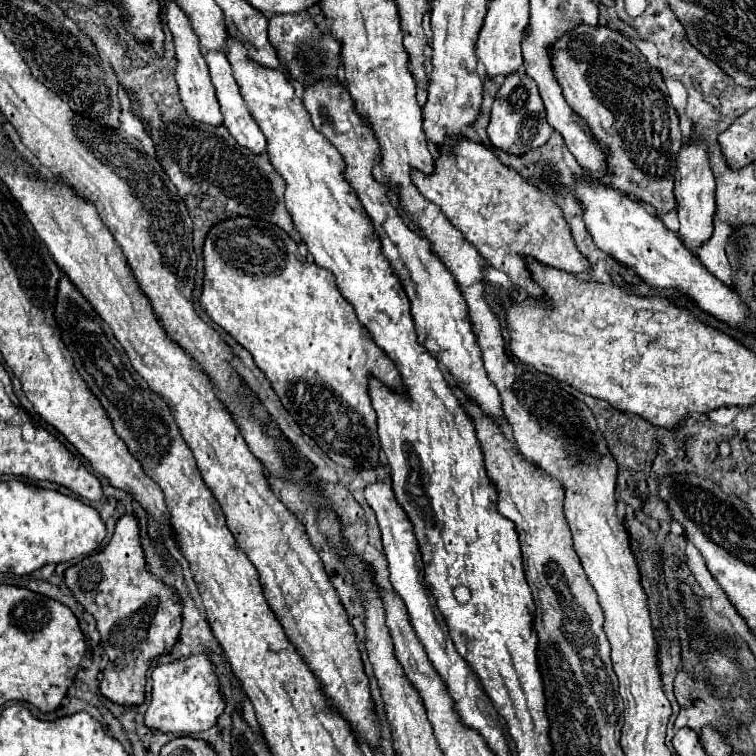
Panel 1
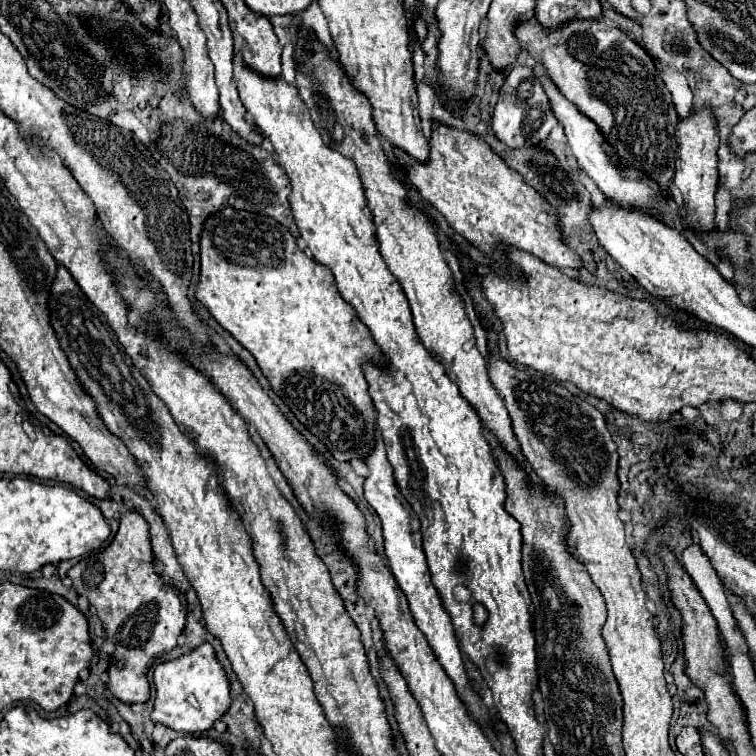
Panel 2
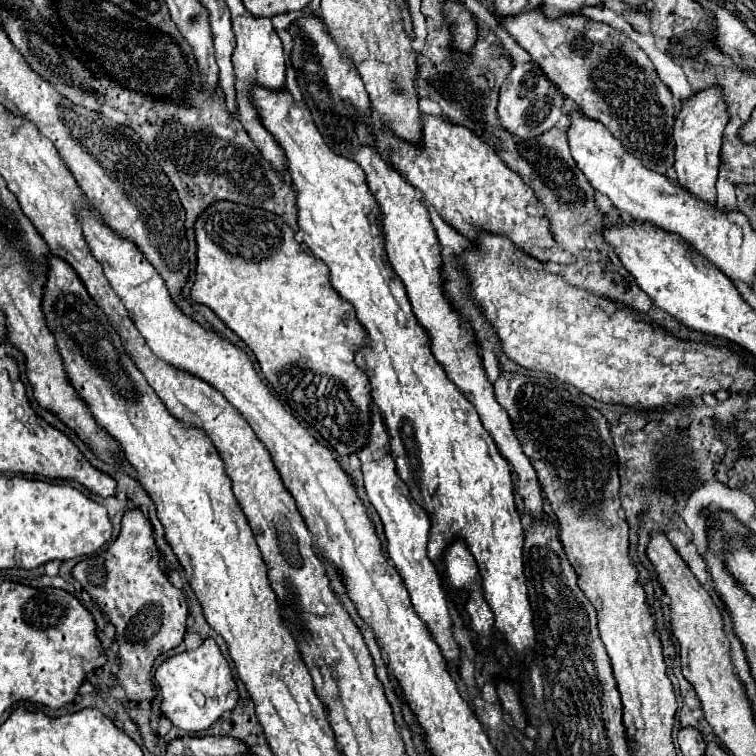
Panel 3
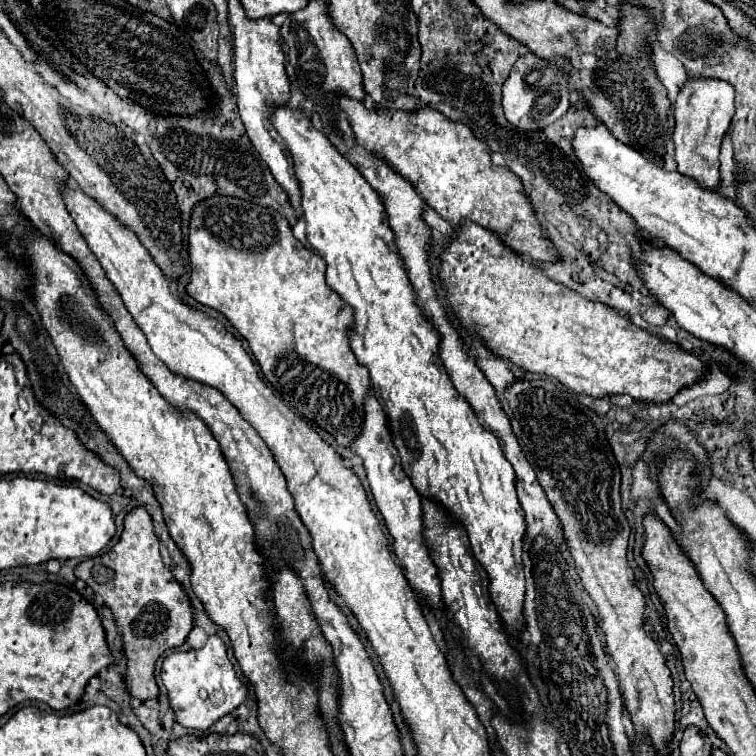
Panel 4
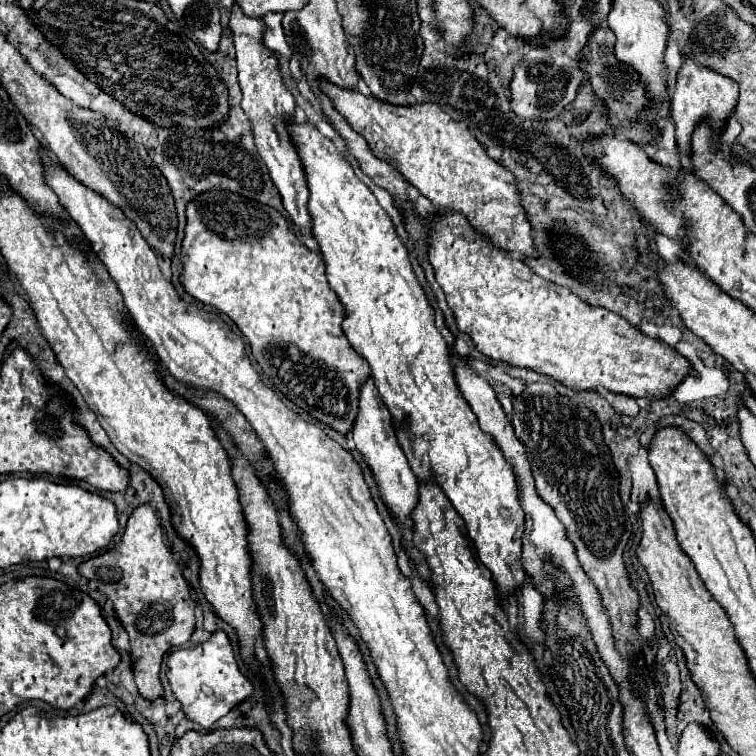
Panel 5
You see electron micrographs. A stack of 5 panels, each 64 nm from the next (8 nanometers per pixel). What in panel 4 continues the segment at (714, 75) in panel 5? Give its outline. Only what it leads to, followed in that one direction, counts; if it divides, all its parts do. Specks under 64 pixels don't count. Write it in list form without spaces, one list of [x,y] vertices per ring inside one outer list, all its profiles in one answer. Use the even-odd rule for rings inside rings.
[[[692,78],[684,82],[682,90],[676,96],[674,102],[674,118],[676,118],[676,128],[672,134],[672,140],[676,144],[676,162],[678,162],[678,172],[692,176],[706,188],[718,188],[720,180],[720,142],[730,126],[730,120],[734,116],[734,88],[732,84],[718,80],[718,78]]]

